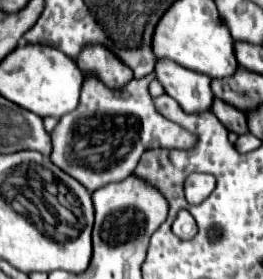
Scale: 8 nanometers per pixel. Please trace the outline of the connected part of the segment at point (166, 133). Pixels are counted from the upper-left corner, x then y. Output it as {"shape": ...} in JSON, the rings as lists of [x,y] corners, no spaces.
{"shape":[[[95,73],[83,75],[81,99],[77,109],[63,115],[51,131],[53,151],[49,159],[93,193],[107,183],[129,177],[137,167],[143,151],[147,149],[191,147],[195,143],[195,137],[189,135],[189,131],[179,129],[177,123],[157,113],[147,91],[151,81],[153,73],[141,79],[131,79],[123,89],[109,89]]]}

